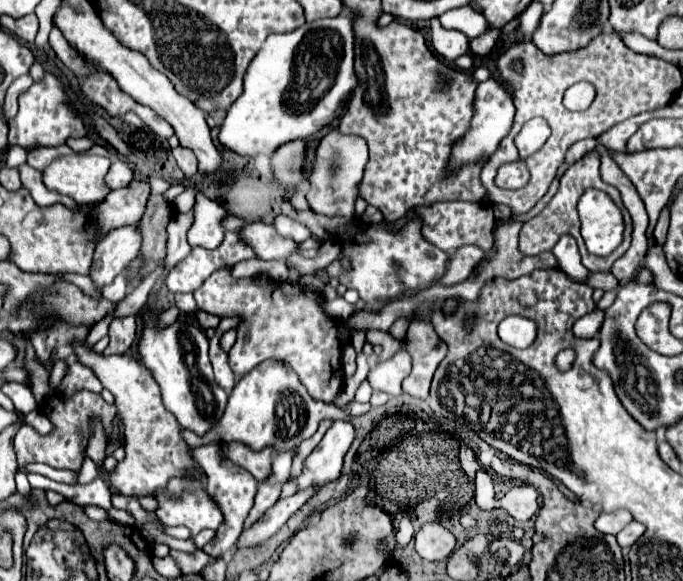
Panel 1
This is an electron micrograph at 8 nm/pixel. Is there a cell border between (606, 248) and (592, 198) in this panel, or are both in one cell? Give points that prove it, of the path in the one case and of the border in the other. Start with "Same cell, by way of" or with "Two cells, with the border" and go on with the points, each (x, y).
Same cell, by way of (599, 213)

